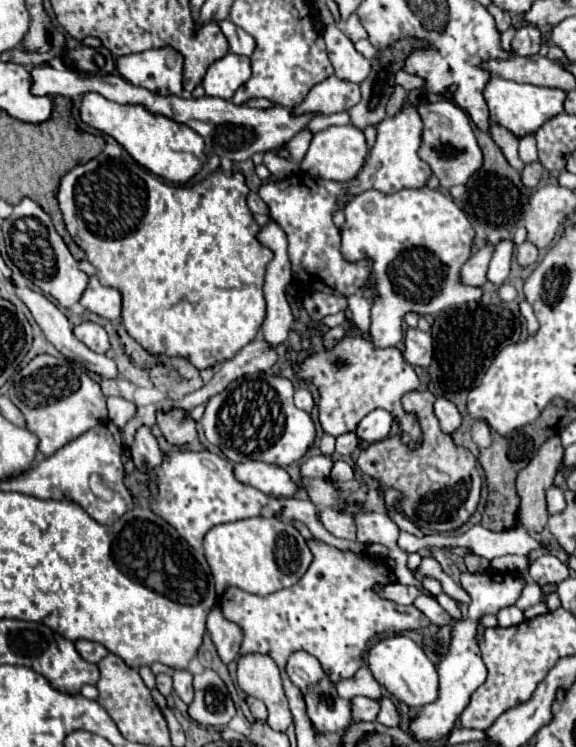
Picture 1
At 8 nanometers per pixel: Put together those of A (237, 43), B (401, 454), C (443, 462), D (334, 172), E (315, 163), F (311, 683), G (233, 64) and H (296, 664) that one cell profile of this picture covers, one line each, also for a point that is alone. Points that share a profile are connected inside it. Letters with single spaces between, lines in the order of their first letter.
A
B C
D E
F H
G

